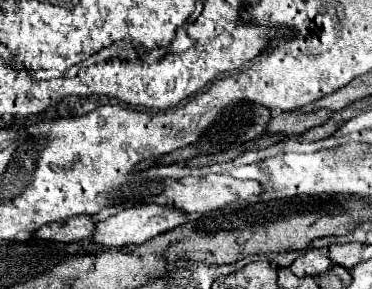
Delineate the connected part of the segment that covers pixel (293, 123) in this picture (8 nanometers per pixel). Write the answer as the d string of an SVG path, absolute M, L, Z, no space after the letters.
M303 109L289 111L289 113L281 113L281 115L277 115L277 117L271 119L269 133L281 133L285 137L301 135L307 129L325 123L329 117L331 117L331 111L327 111L327 109L317 109L313 113L303 111Z

